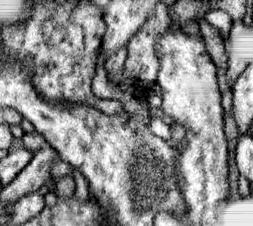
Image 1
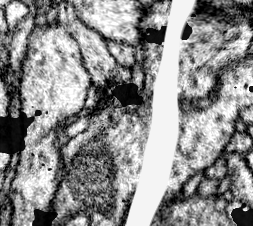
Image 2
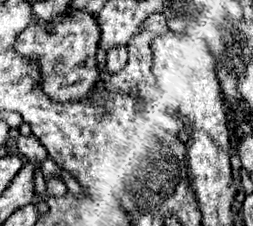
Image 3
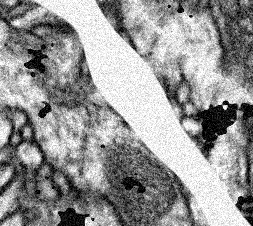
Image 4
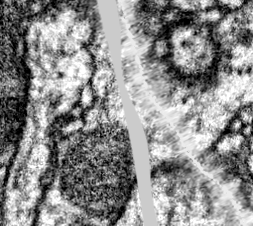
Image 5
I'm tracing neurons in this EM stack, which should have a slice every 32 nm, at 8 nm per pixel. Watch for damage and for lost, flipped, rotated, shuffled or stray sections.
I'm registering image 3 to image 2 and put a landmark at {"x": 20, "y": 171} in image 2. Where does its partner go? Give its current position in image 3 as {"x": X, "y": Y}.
{"x": 225, "y": 166}

